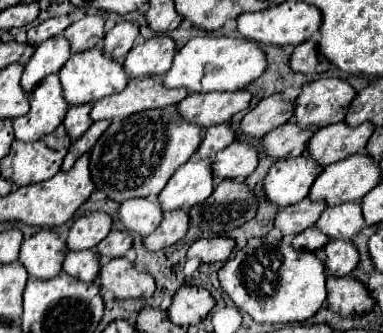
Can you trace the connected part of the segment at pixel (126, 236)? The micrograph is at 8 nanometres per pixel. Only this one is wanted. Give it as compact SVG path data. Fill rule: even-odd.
M111 230L109 236L99 242L97 250L105 260L109 260L109 258L125 256L125 252L131 248L131 244L133 244L131 232L127 232L127 230Z

